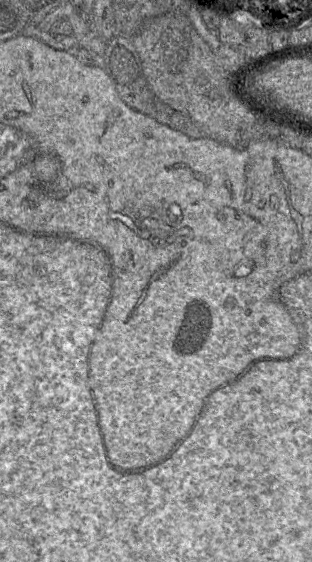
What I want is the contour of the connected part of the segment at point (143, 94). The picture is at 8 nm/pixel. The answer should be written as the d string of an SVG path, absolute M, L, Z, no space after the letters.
M117 35L108 40L101 57L101 65L98 66L105 69L112 79L119 97L127 106L153 117L158 122L180 131L188 137L204 137L204 132L186 114L166 105L155 96L143 74L141 58L132 43L131 37Z

